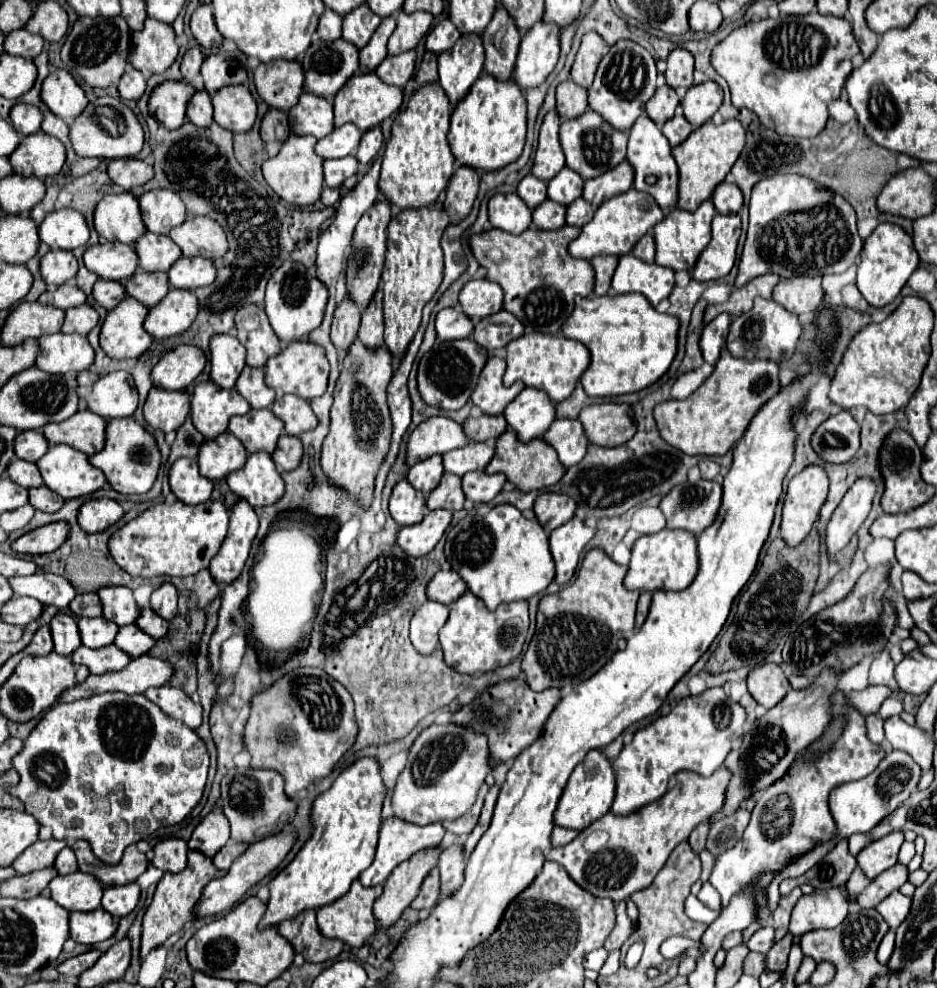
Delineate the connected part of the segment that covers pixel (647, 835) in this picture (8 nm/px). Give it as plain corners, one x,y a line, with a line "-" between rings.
718,768
712,776
704,778
694,772
678,772
674,786
656,802
646,804
642,810
636,810
628,816
618,816
608,812
602,820
596,820
586,832
604,830
608,832
608,842
598,852
584,850
586,832
578,834
566,846
552,848
546,856
564,866
568,876
584,890
598,898
610,898
614,904
626,902
634,892
646,888
670,852
684,840
688,840
690,832
706,818
710,818
716,810
722,808
726,798
726,784
730,780
730,772
726,768

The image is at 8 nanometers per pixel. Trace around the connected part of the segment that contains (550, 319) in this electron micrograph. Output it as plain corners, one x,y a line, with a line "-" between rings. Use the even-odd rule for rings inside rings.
562,226
560,230
544,232
538,228
528,228
522,234
508,234
504,230
492,228
490,232
474,234
470,238
470,248
488,270
488,280
496,282
504,290
504,310
512,312
520,322
524,322
528,332
558,334
570,312
574,310
576,296
590,296
594,290
594,268
588,260
572,258
568,244
580,236
578,226
-
490,248
500,248
504,258
500,264
488,260
486,252

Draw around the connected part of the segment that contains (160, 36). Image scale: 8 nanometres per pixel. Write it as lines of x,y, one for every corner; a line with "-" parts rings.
148,18
144,30
132,34
132,50
128,62
146,76
166,72
178,56
174,28
170,24

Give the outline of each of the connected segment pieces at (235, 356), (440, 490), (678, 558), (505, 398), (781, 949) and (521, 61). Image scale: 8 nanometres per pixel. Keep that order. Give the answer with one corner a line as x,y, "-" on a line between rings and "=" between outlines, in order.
220,334
214,336
210,342
210,362
212,362
212,382
220,388
234,388
242,368
246,366
246,350
238,342
234,334
=
444,474
440,484
432,490
432,494
428,496
428,510
438,510
438,508
446,508
446,510
462,510
464,504
464,492
462,492
462,478
454,476
454,474
=
660,530
650,536
640,536
632,548
632,560
630,570
624,578
624,586
628,590
686,590
694,574
698,574
698,548
696,548
696,536
690,536
690,532
682,530
=
490,358
480,374
478,386
472,392
472,402
484,410
484,414
496,416
502,414
504,408
520,394
524,384
512,384
506,388
502,384
502,376
506,370
506,362
502,358
=
786,934
778,944
774,944
770,948
770,952
768,952
768,970
776,970
776,972
784,972
786,970
790,946
792,946
792,936
=
540,20
522,36
512,80
522,90
538,88
554,70
558,54
560,54
558,26

